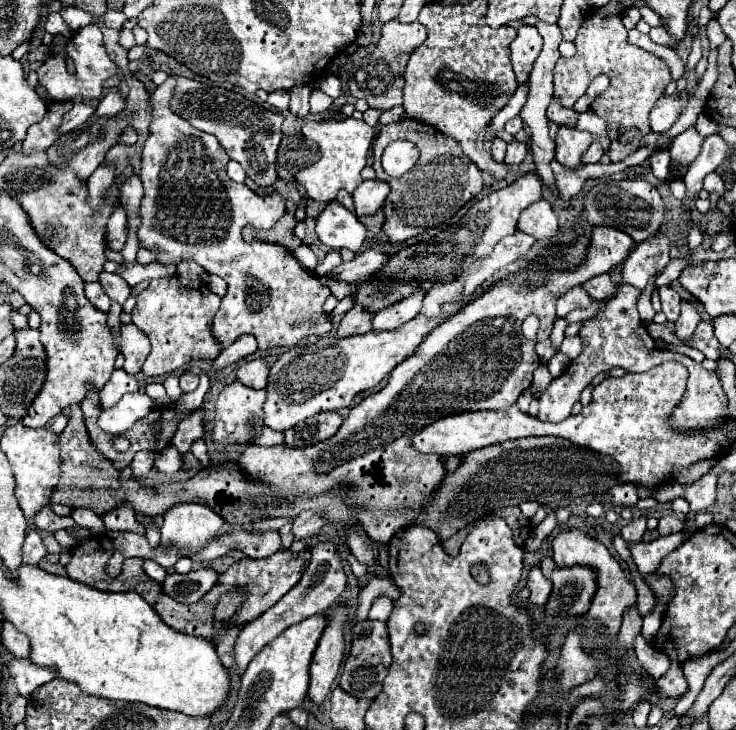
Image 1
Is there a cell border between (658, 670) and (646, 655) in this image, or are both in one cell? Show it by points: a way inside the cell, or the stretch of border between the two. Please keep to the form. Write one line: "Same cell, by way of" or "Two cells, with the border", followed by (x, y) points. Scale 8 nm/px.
Same cell, by way of (651, 663)

